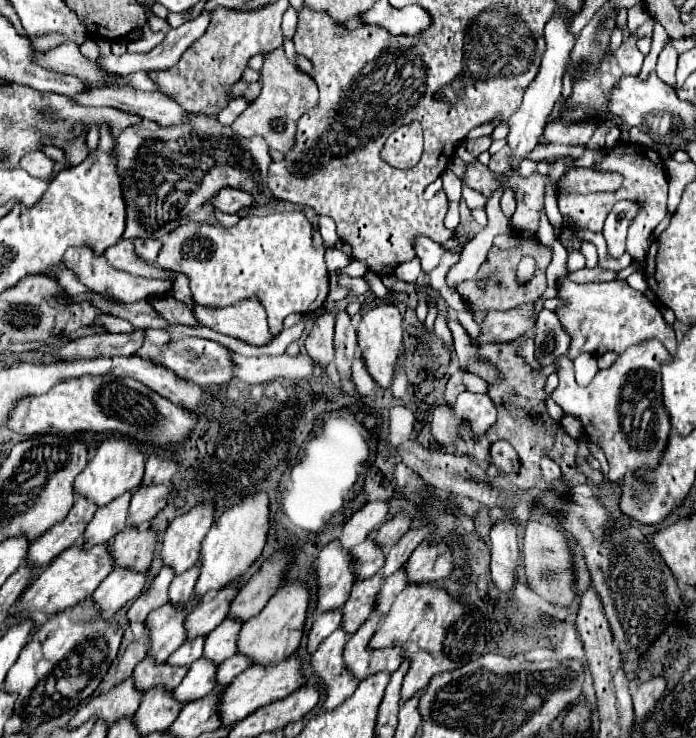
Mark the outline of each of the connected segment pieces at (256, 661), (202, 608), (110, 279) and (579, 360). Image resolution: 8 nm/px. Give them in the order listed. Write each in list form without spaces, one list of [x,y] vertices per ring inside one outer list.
[[[290,583],[280,587],[272,595],[268,605],[256,617],[248,619],[242,625],[238,635],[238,653],[248,657],[252,665],[274,665],[294,655],[304,633],[306,609],[308,609],[308,589],[302,583]]]
[[[238,581],[230,583],[230,587],[224,587],[212,599],[204,599],[194,611],[190,611],[184,621],[186,639],[206,637],[212,629],[216,629],[222,623],[222,619],[226,619],[230,601],[234,599],[238,589],[240,589]]]
[[[70,247],[64,253],[64,263],[68,269],[72,269],[80,281],[90,287],[94,293],[104,293],[104,295],[112,295],[116,299],[120,299],[122,303],[136,303],[136,301],[148,301],[156,295],[170,295],[174,283],[166,281],[166,279],[146,279],[146,277],[134,277],[130,273],[118,271],[114,267],[110,267],[104,259],[104,255],[94,255],[90,247]]]
[[[582,353],[574,359],[574,367],[576,367],[576,381],[580,385],[588,385],[592,381],[592,377],[598,373],[598,365],[596,365],[596,355],[590,353]]]

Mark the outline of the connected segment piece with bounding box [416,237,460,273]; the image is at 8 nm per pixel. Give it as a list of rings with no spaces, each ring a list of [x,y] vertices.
[[[426,237],[416,239],[416,255],[418,255],[418,259],[422,259],[422,271],[424,273],[430,273],[432,269],[436,269],[446,253],[460,253],[460,249],[450,249],[448,251],[432,239],[426,239]]]

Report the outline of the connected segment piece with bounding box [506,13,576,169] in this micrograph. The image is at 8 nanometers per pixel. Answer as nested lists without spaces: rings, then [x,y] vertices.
[[[556,13],[546,23],[544,39],[546,39],[546,53],[544,53],[540,71],[538,71],[536,79],[530,83],[530,87],[526,89],[520,109],[512,115],[512,119],[508,123],[510,133],[506,137],[506,141],[508,141],[508,147],[512,151],[512,169],[520,167],[520,163],[534,151],[534,147],[540,143],[540,137],[544,135],[548,119],[554,111],[554,103],[558,103],[558,99],[562,97],[562,75],[568,71],[568,53],[572,51],[576,37],[568,31],[566,19],[560,13]]]

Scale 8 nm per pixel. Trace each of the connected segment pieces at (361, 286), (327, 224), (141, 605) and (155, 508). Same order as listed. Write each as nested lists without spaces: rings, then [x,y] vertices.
[[[342,277],[342,279],[338,281],[338,285],[340,285],[340,287],[344,287],[344,289],[348,289],[352,297],[358,297],[358,295],[364,295],[364,293],[368,293],[368,283],[366,283],[362,277],[360,277],[360,279]]]
[[[318,217],[318,225],[320,225],[320,233],[324,237],[324,245],[330,249],[336,245],[338,235],[336,235],[336,227],[334,221],[330,217]]]
[[[170,567],[160,569],[160,573],[154,577],[154,581],[150,583],[148,589],[144,589],[140,593],[138,599],[134,599],[134,603],[128,609],[128,621],[138,621],[144,623],[146,615],[162,605],[168,603],[168,587],[174,579],[174,573],[170,571]]]
[[[150,485],[150,487],[138,487],[132,493],[130,509],[126,527],[146,527],[156,513],[166,505],[170,493],[170,485]]]

